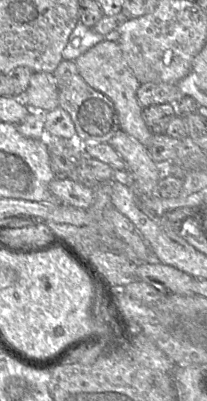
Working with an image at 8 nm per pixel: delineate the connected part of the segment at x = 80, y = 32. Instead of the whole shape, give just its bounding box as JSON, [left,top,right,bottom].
[63,21,120,61]

